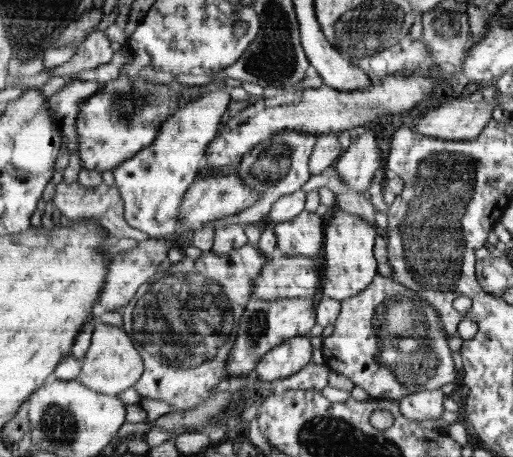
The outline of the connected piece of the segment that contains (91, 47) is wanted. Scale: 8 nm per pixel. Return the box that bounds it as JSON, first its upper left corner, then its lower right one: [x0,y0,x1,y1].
[49,30,113,79]

